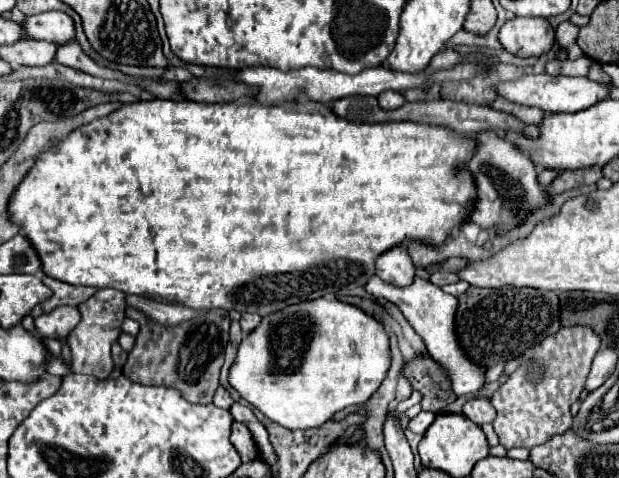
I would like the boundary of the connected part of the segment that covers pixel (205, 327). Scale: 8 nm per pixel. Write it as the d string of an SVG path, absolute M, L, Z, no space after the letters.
M127 308L127 316L137 320L141 330L135 348L129 352L129 360L123 366L123 374L133 382L145 386L169 386L181 392L191 404L211 404L213 394L219 388L219 370L223 366L223 350L229 342L229 312L207 310L203 316L181 322L177 326L163 328L137 308Z

